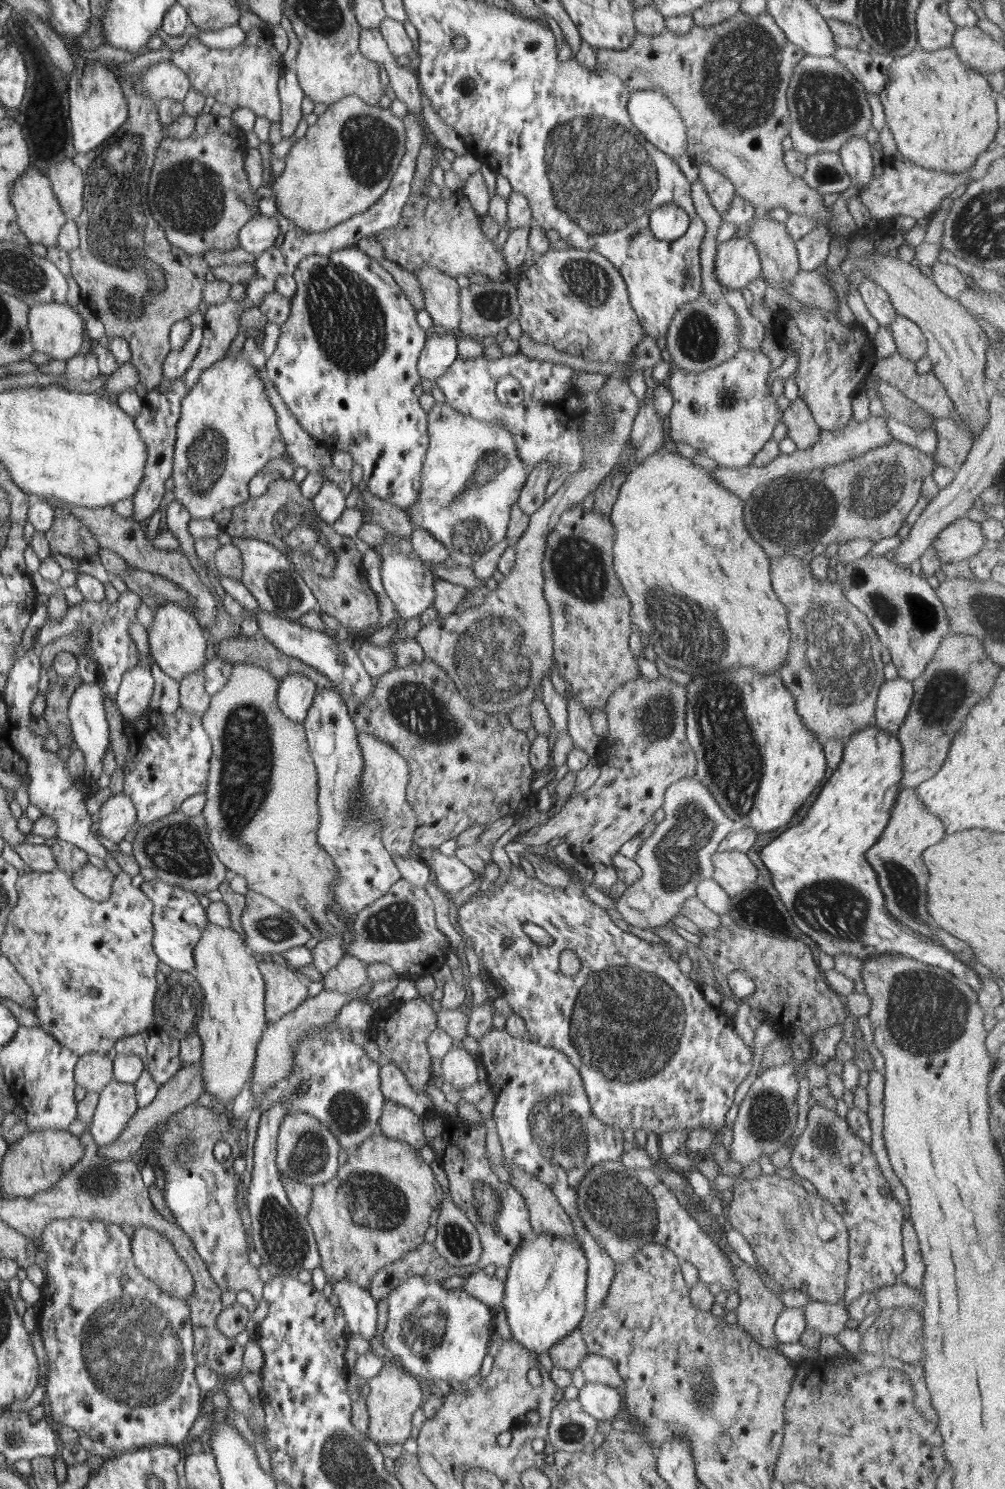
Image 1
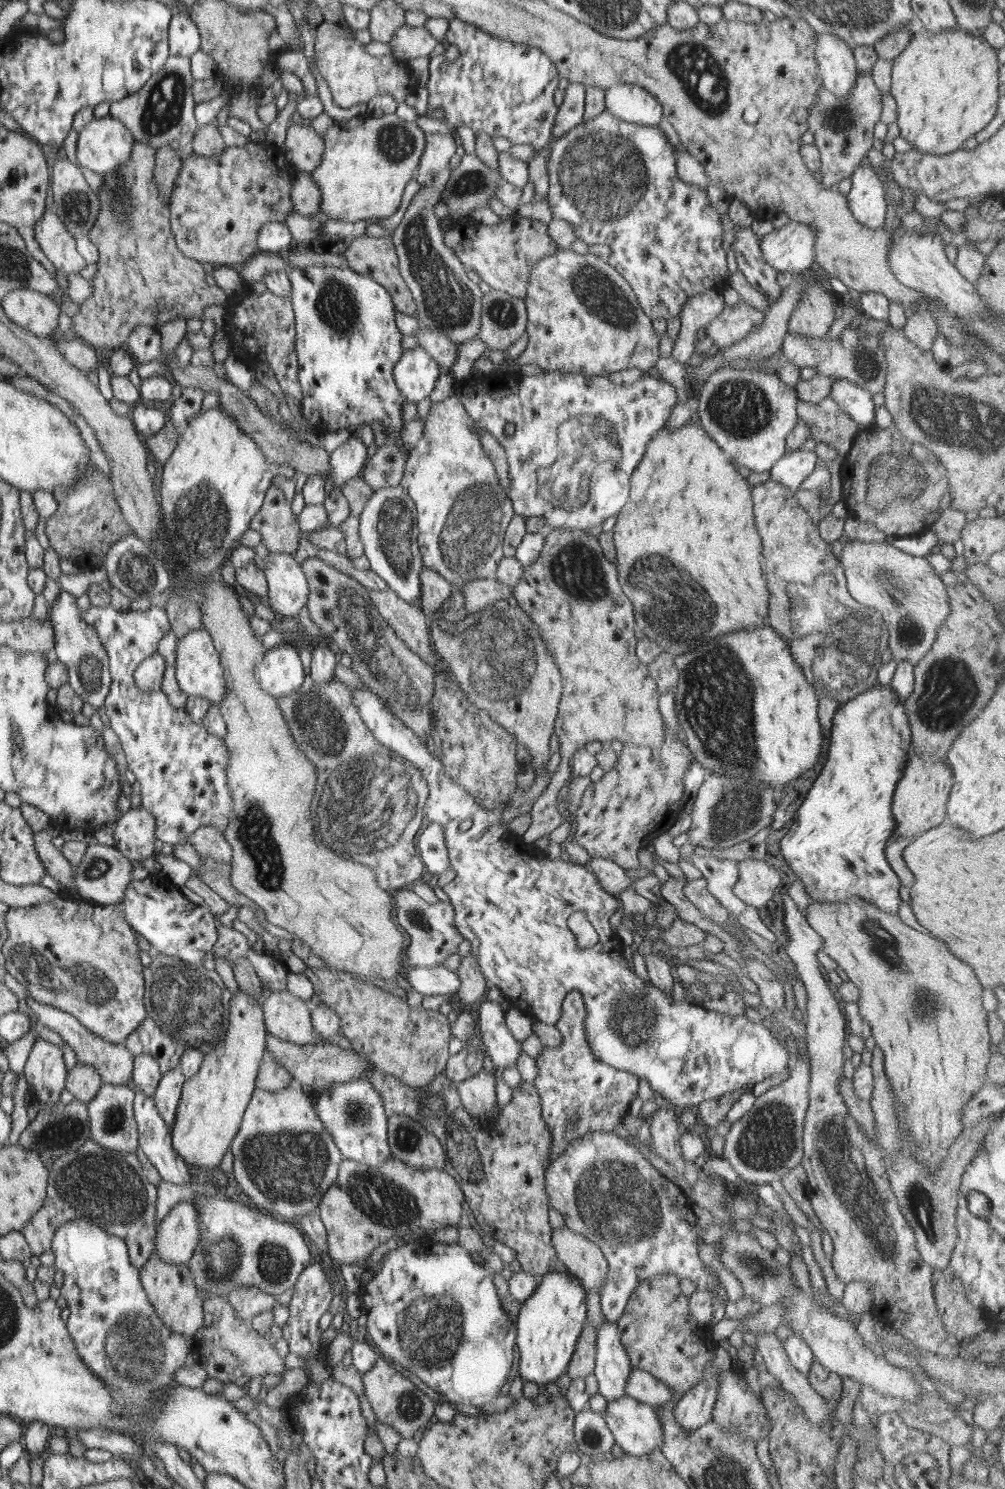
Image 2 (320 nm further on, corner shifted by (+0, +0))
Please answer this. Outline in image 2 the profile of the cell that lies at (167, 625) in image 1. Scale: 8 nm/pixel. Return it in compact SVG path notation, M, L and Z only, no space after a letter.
M204 629L188 633L185 638L178 640L176 656L173 662L175 677L182 692L189 697L205 698L214 708L217 708L225 700L227 680L220 652L210 633Z

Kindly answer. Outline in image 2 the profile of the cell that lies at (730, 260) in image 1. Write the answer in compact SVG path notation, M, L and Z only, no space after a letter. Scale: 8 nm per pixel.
M787 222L782 228L764 235L760 248L764 260L779 271L802 272L815 260L815 228L810 223Z

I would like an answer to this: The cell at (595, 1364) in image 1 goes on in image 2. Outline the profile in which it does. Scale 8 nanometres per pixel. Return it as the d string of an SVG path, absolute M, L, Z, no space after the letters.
M633 1369L625 1386L625 1394L649 1405L666 1405L673 1392L667 1384L642 1369Z

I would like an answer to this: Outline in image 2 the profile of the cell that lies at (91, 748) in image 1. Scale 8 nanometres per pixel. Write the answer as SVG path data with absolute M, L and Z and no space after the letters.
M61 589L57 601L52 605L52 612L49 612L50 621L54 625L55 645L53 646L58 656L58 661L67 666L69 670L68 686L80 696L84 702L92 704L97 709L106 700L108 688L110 688L110 675L108 672L107 652L99 634L94 632L92 626L88 626L80 616L76 598L72 593Z

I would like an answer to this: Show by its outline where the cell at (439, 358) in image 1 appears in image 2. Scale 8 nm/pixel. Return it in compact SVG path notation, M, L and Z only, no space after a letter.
M420 347L405 351L393 368L394 382L402 396L416 405L429 397L438 377L444 373L439 364Z

